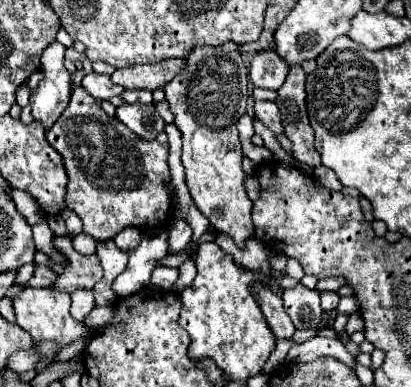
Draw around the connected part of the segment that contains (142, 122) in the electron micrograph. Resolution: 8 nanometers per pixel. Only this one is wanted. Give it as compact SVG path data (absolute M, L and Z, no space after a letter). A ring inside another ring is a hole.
M122 105L116 109L116 119L142 139L156 139L156 135L164 131L164 121L154 105Z

